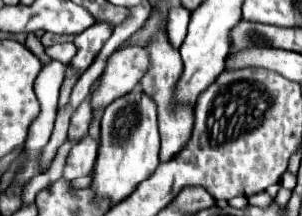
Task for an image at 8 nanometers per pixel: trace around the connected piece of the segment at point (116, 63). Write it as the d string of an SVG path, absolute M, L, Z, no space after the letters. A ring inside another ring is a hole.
M143 47L117 49L99 77L99 87L91 95L91 109L103 111L111 101L133 91L149 67L149 55Z

